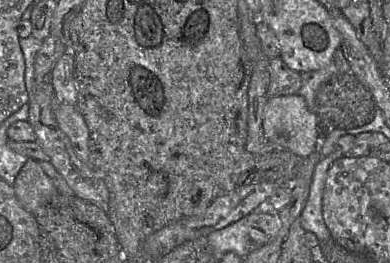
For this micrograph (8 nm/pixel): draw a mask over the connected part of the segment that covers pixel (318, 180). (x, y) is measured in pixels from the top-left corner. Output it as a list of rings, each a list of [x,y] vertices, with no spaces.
[[[333,151],[331,154],[320,158],[315,166],[306,204],[299,216],[303,229],[314,233],[320,243],[332,239],[331,233],[325,225],[322,209],[326,173],[331,164],[342,157],[345,157],[345,153]]]

